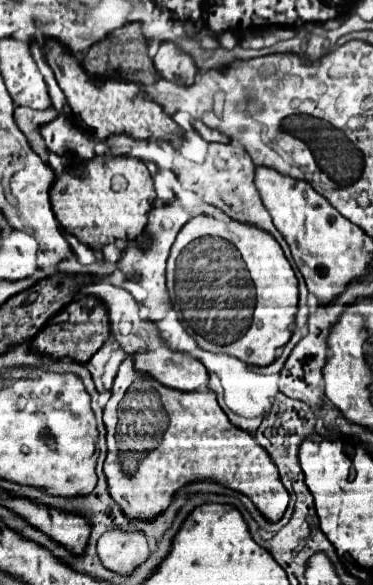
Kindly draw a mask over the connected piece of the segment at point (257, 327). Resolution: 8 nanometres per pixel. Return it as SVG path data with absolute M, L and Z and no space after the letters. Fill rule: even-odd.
M195 216L191 222L183 226L183 230L177 234L177 240L171 248L171 272L175 272L175 260L179 252L191 244L191 240L199 240L199 236L223 236L223 240L235 244L239 254L243 256L243 262L249 270L249 276L255 286L255 308L251 314L251 324L247 324L247 332L235 340L235 344L223 344L223 348L207 348L211 352L223 352L231 354L247 364L255 366L269 366L277 360L277 350L283 348L291 334L297 314L297 302L299 302L299 290L297 290L297 276L287 262L281 246L273 240L273 236L267 236L267 232L229 220L215 220L211 216Z

